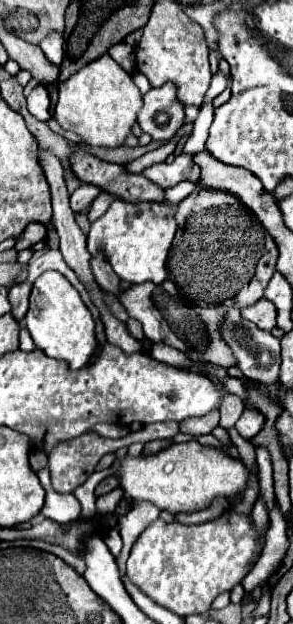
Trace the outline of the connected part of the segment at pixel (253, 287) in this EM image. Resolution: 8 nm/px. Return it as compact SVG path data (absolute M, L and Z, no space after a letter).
M197 188L183 204L177 204L177 242L171 248L169 272L173 274L173 282L179 292L195 306L231 306L245 308L263 298L263 290L271 280L277 264L277 244L269 236L269 232L259 224L255 214L243 206L237 196L231 192L211 192L211 188Z

